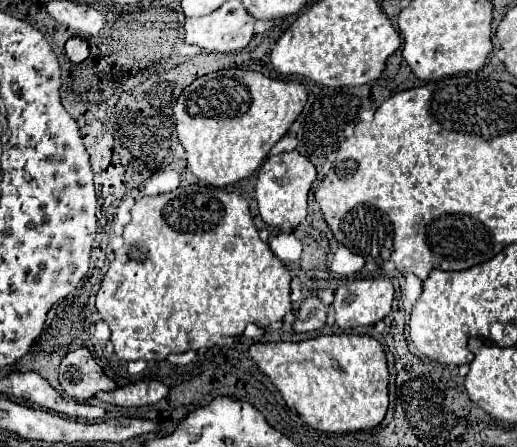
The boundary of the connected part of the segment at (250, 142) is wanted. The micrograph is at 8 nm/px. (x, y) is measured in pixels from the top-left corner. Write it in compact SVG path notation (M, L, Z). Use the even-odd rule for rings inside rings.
M221 69L195 79L183 89L173 107L175 131L187 151L191 173L215 187L251 177L271 147L301 115L305 103L307 89L303 83L271 79L257 71Z

